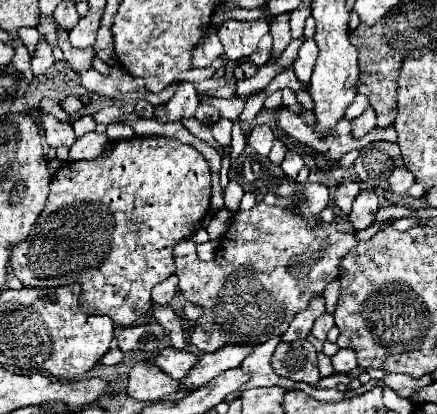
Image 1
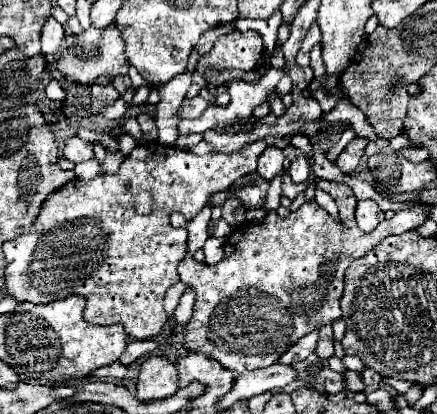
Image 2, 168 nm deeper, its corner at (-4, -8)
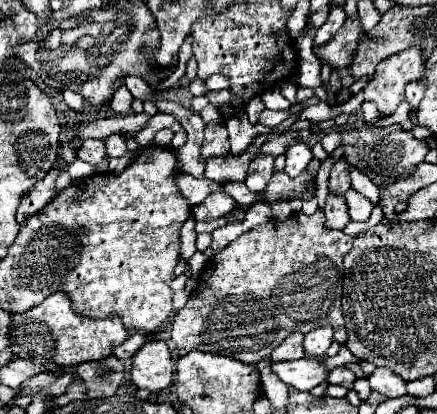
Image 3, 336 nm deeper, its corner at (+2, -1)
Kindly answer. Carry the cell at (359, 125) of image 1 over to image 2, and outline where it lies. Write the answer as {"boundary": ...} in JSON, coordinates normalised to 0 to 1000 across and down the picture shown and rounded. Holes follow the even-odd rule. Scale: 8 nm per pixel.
{"boundary":[[[815,329],[815,333],[792,353],[792,362],[773,377],[773,386],[769,386],[769,401],[778,406],[778,415],[805,420],[805,415],[815,411],[819,391],[824,391],[824,382],[828,382],[838,353],[842,353],[842,333],[819,333],[819,329]]]}

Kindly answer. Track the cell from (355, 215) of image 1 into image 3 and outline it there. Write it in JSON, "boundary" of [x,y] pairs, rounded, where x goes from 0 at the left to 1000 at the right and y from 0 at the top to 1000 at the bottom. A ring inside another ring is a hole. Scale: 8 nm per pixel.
{"boundary":[[[801,457],[796,466],[787,466],[792,476],[792,495],[796,495],[796,514],[805,534],[838,534],[856,505],[856,495],[847,490],[847,481],[838,481],[828,466]]]}

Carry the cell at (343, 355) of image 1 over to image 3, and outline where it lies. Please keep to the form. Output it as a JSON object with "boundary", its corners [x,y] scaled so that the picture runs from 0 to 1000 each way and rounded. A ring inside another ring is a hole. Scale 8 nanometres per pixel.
{"boundary":[[[860,886],[851,906],[842,906],[842,925],[856,944],[883,954],[883,959],[915,959],[929,954],[929,920],[911,906],[902,906],[883,886]]]}

